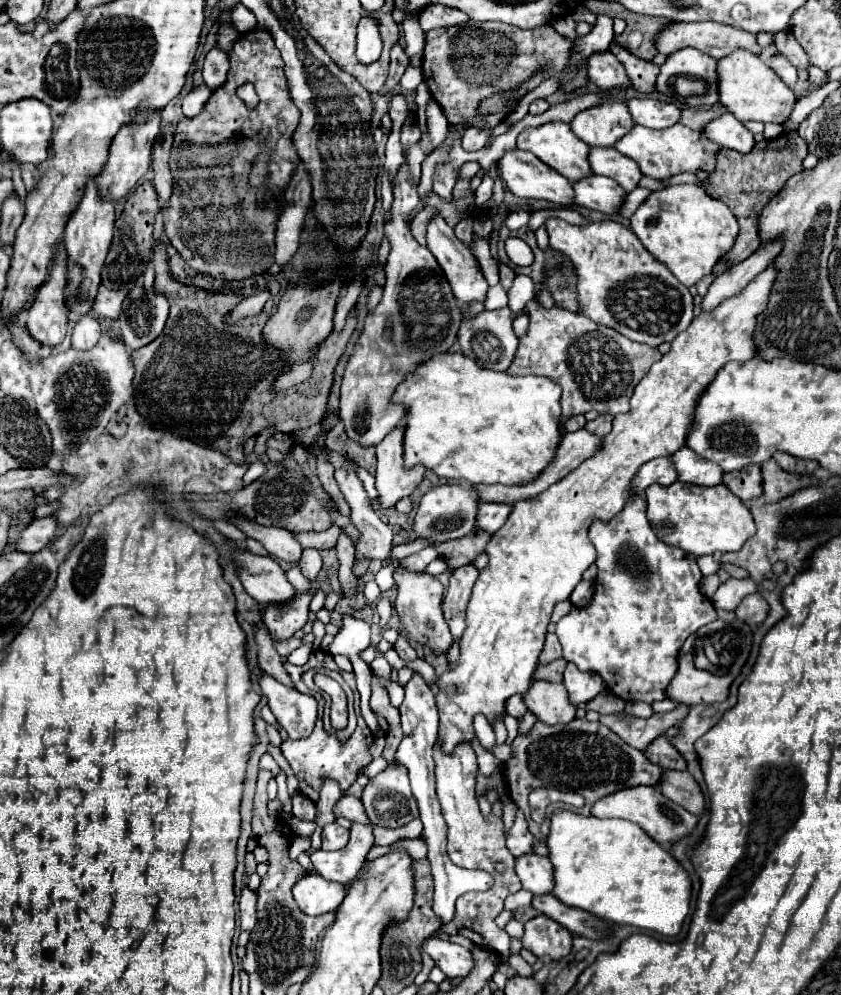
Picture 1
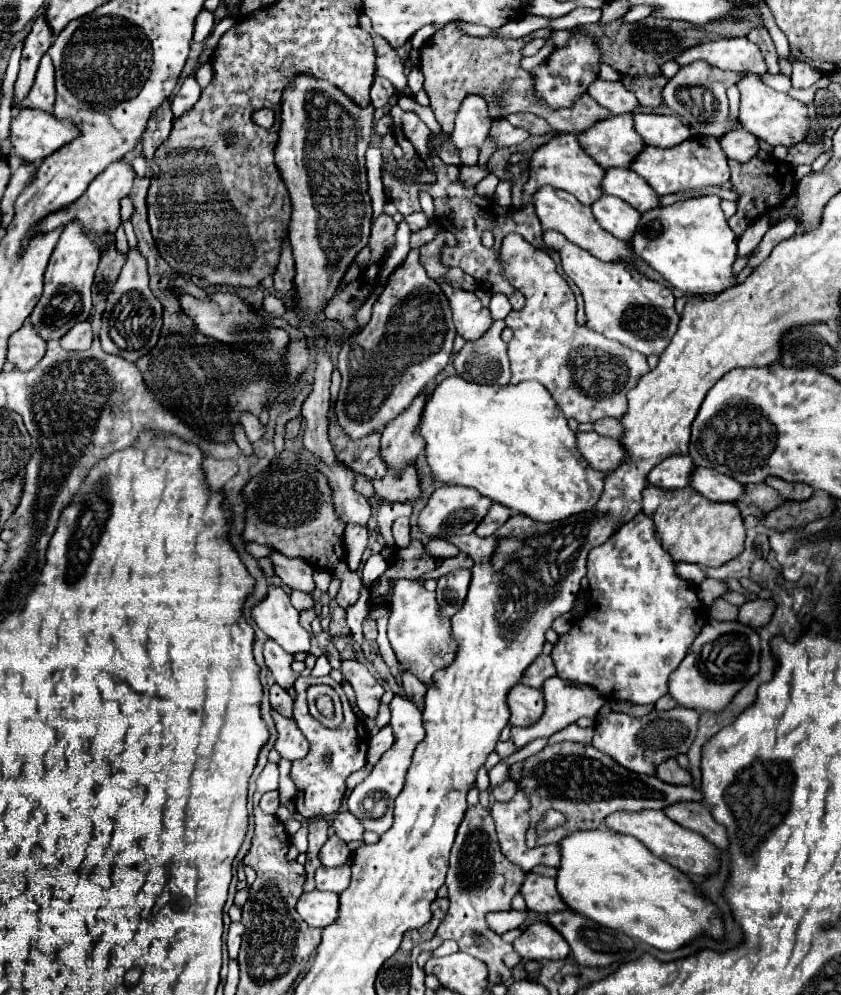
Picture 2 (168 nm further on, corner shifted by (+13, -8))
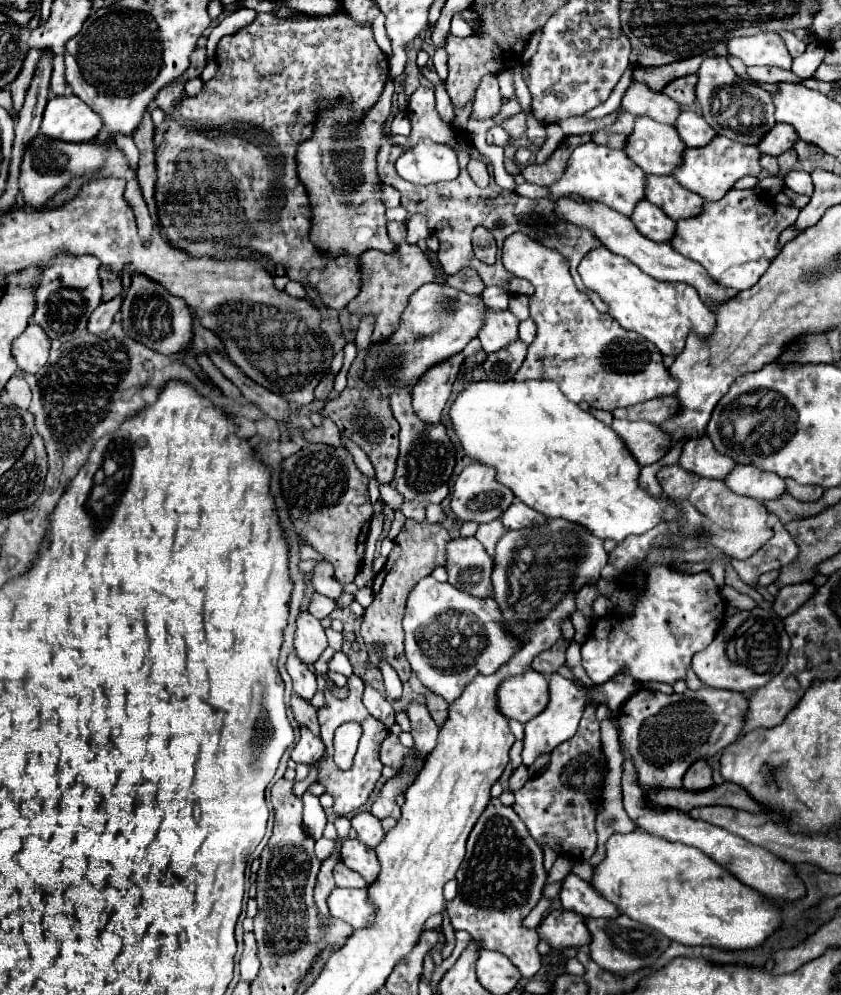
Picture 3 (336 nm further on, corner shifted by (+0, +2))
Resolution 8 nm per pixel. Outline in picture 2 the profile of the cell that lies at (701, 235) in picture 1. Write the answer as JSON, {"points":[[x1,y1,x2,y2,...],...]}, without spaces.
{"points":[[718,195,690,199,646,211,632,237,634,253,658,271,674,289,694,295,722,293,736,285,732,265,738,255,738,235,732,233,722,213]]}

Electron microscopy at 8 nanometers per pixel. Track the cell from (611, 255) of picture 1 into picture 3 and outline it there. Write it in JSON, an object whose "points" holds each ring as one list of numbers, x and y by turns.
{"points":[[597,247,591,249,579,263,579,275,585,283,587,289,595,291,601,301,605,301,609,305,609,315,627,331,635,331,641,337,645,337,647,341,651,341,653,345,657,345,657,349,663,355,679,355,683,351,687,333,691,329,695,329,699,335,709,335,709,331,713,331,713,313,709,311,709,307,703,305,703,301,697,295,697,289,687,285,687,283,663,283,657,281,653,277,649,277,647,273,643,273,639,267,635,267,629,259,619,257,615,253,611,253,605,247]]}

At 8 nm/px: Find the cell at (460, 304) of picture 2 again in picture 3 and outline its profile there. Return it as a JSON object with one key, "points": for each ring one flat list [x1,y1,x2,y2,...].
{"points":[[485,307,483,327,479,329,477,337,487,353,497,351,499,347,505,347,507,343,517,339,517,325,519,319,509,309,495,311,491,307]]}

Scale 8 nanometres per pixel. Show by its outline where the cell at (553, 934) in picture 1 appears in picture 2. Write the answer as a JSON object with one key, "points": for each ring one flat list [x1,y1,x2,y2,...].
{"points":[[536,921,514,941,514,951,518,951,526,961,544,963,568,957,570,945,550,923]]}

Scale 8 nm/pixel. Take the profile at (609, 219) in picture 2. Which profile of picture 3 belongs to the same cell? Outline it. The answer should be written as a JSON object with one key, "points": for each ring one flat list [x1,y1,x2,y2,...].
{"points":[[641,199,635,205,631,221,639,229,639,233,651,241,669,241,673,237,675,221,669,219,659,207,649,203,647,199]]}

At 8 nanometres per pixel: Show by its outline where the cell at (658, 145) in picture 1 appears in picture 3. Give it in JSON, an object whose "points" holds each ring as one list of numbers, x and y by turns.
{"points":[[715,135,705,147,695,147,695,149,685,149,681,163,675,167,671,173,673,179,677,179,679,185,683,185,689,191,695,191,703,199,717,201,725,191,733,187,733,183,745,175,759,175,761,165,759,165,759,151,753,145,743,145,737,141,731,141,723,135]]}

